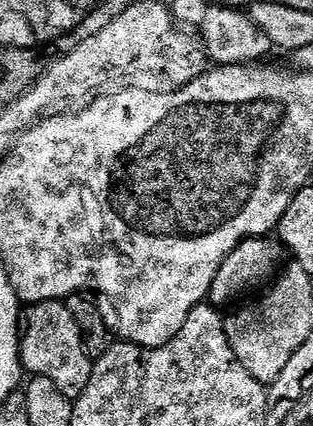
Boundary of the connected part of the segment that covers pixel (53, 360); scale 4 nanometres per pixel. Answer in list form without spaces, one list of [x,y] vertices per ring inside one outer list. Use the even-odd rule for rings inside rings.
[[[67,301],[34,302],[23,307],[20,365],[29,375],[52,381],[62,396],[74,400],[82,396],[86,384],[90,384],[93,361],[74,316],[70,316]]]

